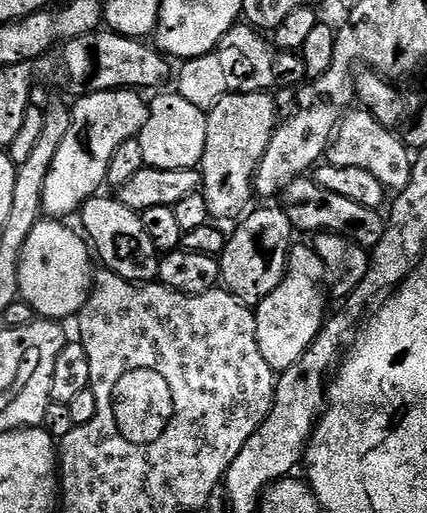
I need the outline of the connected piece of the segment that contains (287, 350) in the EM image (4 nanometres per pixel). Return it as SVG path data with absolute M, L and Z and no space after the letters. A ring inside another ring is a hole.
M296 242L287 255L287 268L281 285L277 285L277 289L273 289L273 293L254 308L257 349L261 349L261 357L269 361L275 372L281 373L289 369L289 365L297 365L297 361L301 361L303 354L315 344L329 311L327 303L329 292L325 286L325 265L321 265L321 257L317 257L306 242Z

